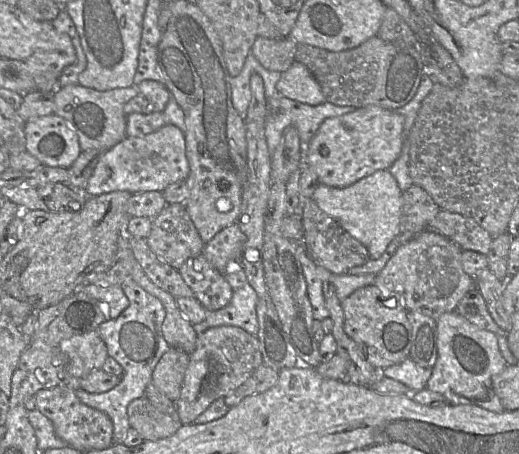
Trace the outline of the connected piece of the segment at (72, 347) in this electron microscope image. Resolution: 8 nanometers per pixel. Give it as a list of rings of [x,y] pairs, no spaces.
[[[97,331],[63,339],[58,348],[68,357],[68,363],[57,368],[63,368],[66,373],[76,378],[83,378],[92,370],[102,369],[109,356],[106,345]]]

